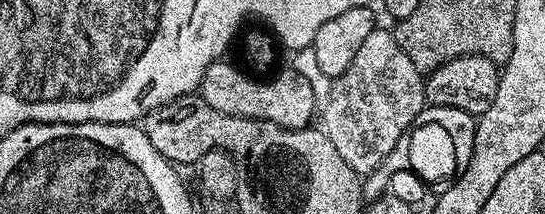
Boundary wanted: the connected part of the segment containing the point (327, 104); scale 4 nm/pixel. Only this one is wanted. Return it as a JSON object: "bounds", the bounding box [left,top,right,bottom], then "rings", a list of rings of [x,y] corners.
{"bounds":[320,26,426,176],"rings":[[[378,26],[370,32],[350,66],[331,81],[330,94],[323,101],[320,114],[322,131],[361,176],[379,168],[426,107],[423,75],[398,46],[395,35],[383,28]]]}

